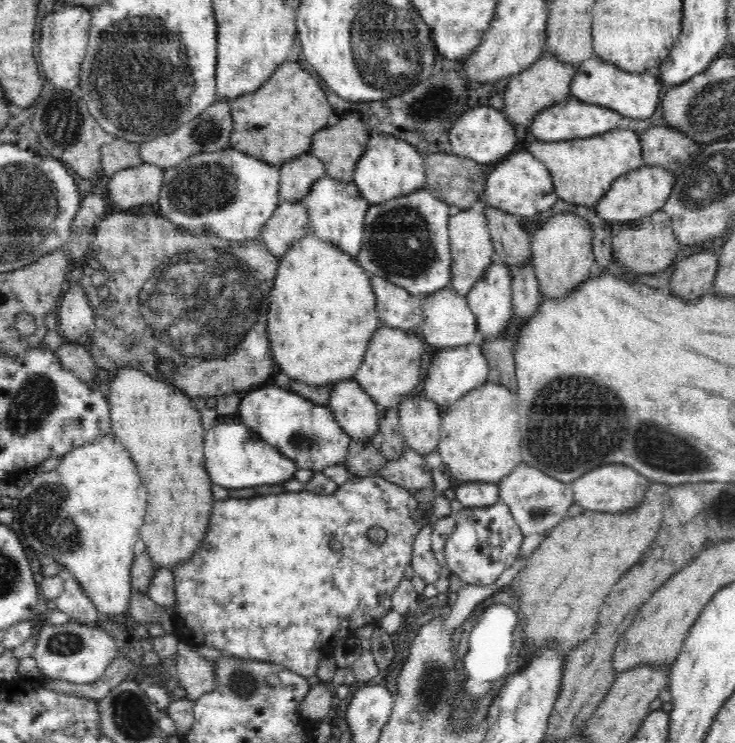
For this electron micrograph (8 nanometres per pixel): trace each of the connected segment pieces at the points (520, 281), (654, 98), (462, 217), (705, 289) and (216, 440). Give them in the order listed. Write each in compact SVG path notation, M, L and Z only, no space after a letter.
M526 261L510 271L513 277L511 282L513 313L526 320L535 315L545 296L540 292L531 261Z
M595 56L578 63L576 76L570 84L571 96L588 105L599 105L618 112L622 117L642 120L656 112L663 84L654 71L632 73L622 71L615 64L608 64Z
M482 199L472 202L470 208L460 209L448 221L449 243L451 250L451 282L454 292L465 294L485 274L486 268L493 262L493 240L490 238L487 220L484 215L486 202Z
M704 249L682 259L671 275L672 292L684 300L696 300L711 292L718 272L718 258L714 249Z
M226 418L205 430L204 464L212 482L224 488L250 488L262 484L283 484L294 478L297 464L286 458L275 446L264 443L240 418Z

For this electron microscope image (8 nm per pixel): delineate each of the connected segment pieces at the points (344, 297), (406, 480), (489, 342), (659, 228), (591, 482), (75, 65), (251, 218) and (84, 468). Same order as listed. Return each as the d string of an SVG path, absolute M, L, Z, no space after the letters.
M313 234L304 235L301 239L294 241L288 252L279 258L277 273L274 279L274 288L270 292L270 304L268 310L268 336L270 339L270 346L274 348L272 355L274 355L274 362L278 364L281 371L288 376L300 381L302 383L314 386L332 386L333 384L340 383L343 380L354 379L356 371L360 368L362 361L365 357L370 338L382 326L379 319L378 311L376 310L376 298L374 298L374 290L370 286L370 278L366 269L360 266L360 263L350 255L346 254L342 249L338 249L336 245L319 239Z
M406 447L397 459L387 459L377 475L405 488L410 494L433 488L431 467L418 452Z
M503 336L484 339L481 345L482 352L489 364L487 382L502 385L516 393L514 347L512 341Z
M662 210L653 212L644 219L624 224L614 231L612 237L613 258L624 269L638 274L652 274L666 270L670 264L674 264L678 250L681 249L681 244L674 235L670 216Z
M606 464L585 472L571 482L574 500L584 511L621 513L636 508L642 501L651 481L629 466Z
M58 5L40 24L40 66L58 88L72 90L80 82L80 70L87 52L90 10L78 5Z
M234 147L218 152L201 151L178 166L163 169L163 173L158 214L192 234L204 232L238 243L257 239L279 203L279 167Z
M106 435L97 439L94 442L79 446L61 456L58 468L44 474L36 473L30 483L28 483L18 495L18 502L22 504L20 508L20 522L22 522L22 534L26 538L26 542L32 546L32 550L42 552L46 556L54 559L55 563L64 567L66 575L73 576L76 581L82 586L83 592L92 600L94 607L98 609L100 621L107 620L108 616L122 615L128 612L130 608L130 598L132 598L132 584L130 576L130 568L134 564L134 544L140 540L140 526L144 522L144 512L146 512L146 490L142 488L142 480L136 472L136 464L132 462L132 458L128 456L128 452L124 450L122 443L113 435Z

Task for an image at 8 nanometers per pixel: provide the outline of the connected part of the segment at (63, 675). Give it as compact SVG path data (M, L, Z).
M69 620L62 625L43 622L39 628L33 658L43 677L67 680L76 684L90 684L98 680L117 657L116 640L108 631L96 625Z

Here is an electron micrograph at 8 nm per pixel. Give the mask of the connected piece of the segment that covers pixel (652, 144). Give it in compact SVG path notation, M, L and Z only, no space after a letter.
M668 125L648 128L639 137L644 165L658 165L672 172L678 170L699 146L688 135Z

